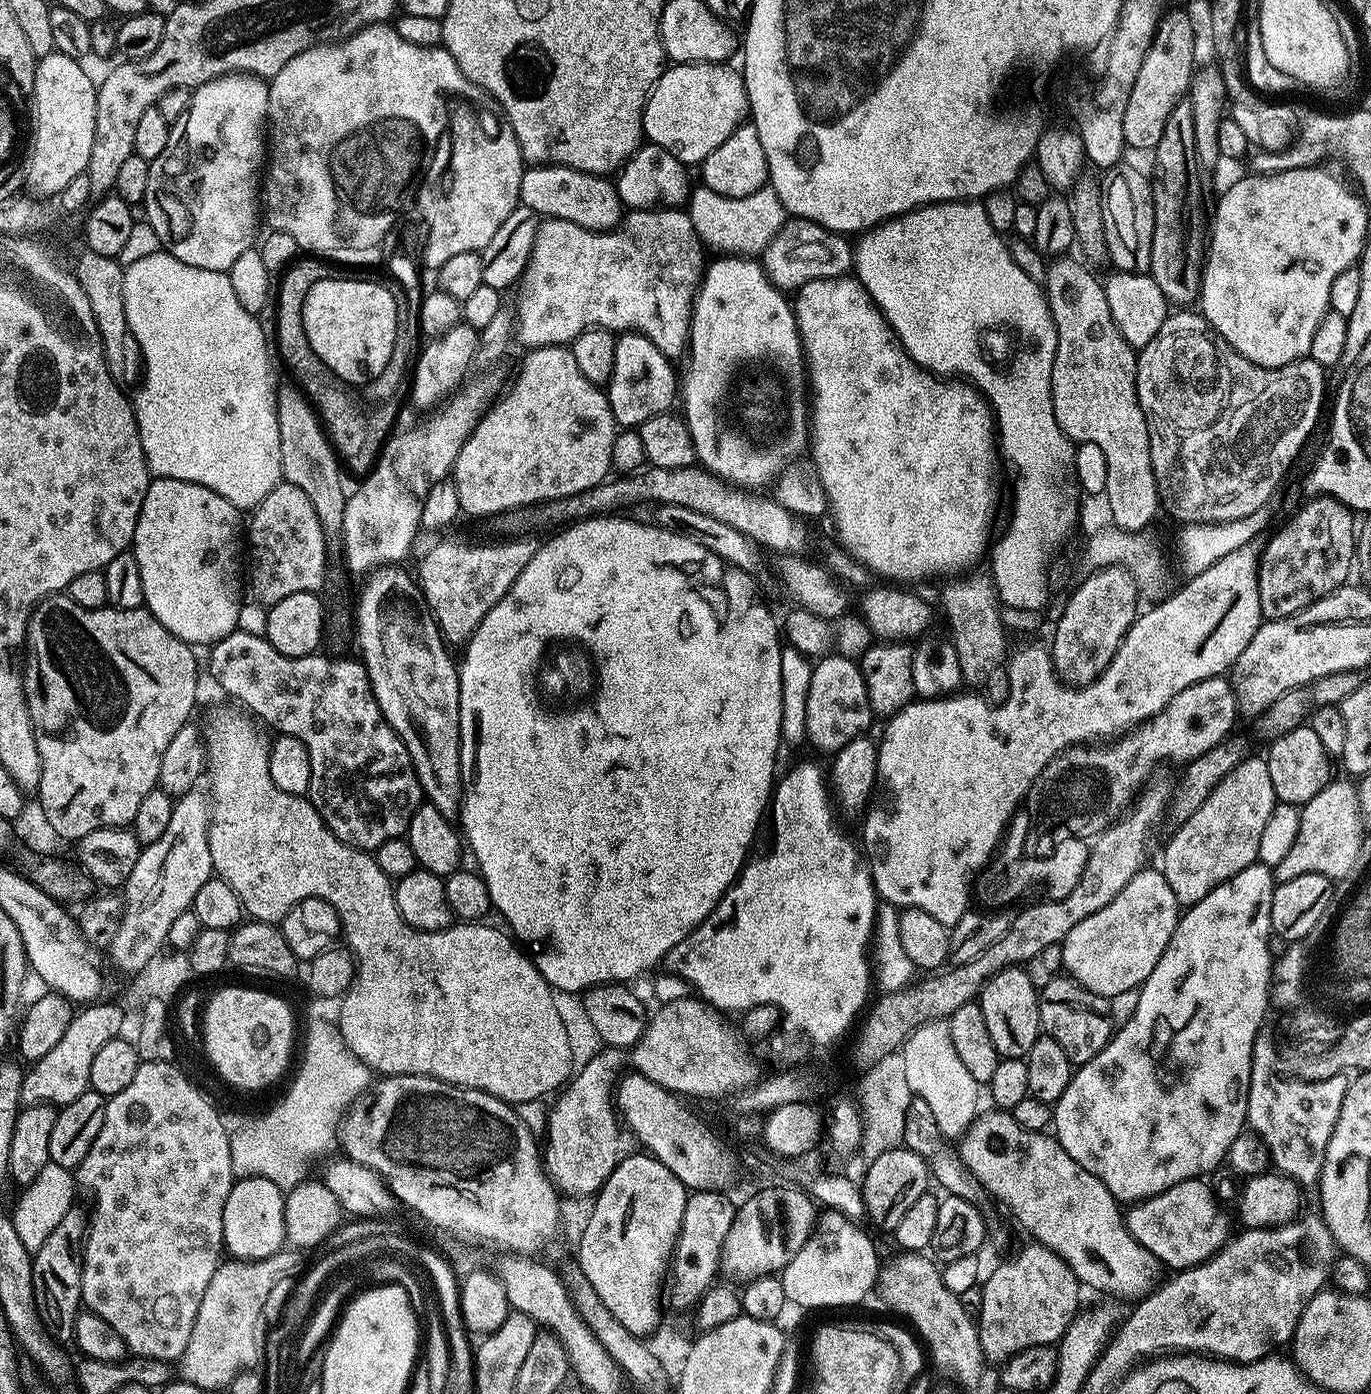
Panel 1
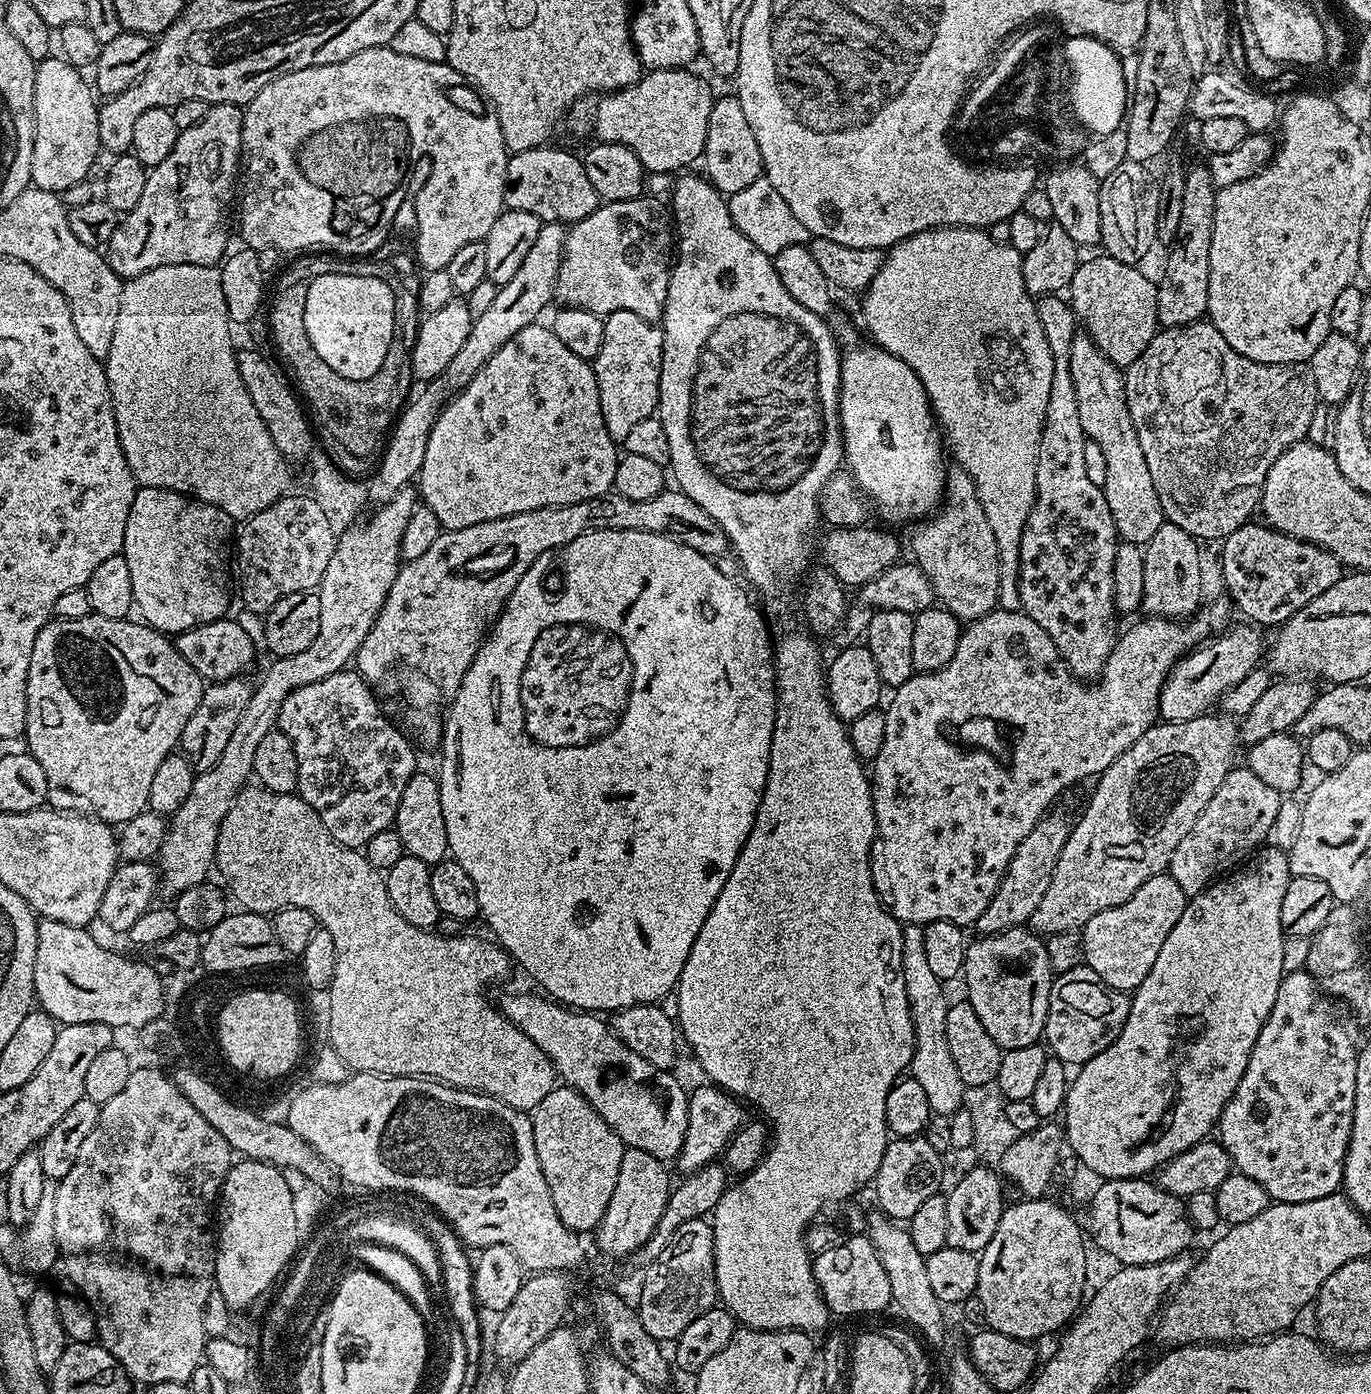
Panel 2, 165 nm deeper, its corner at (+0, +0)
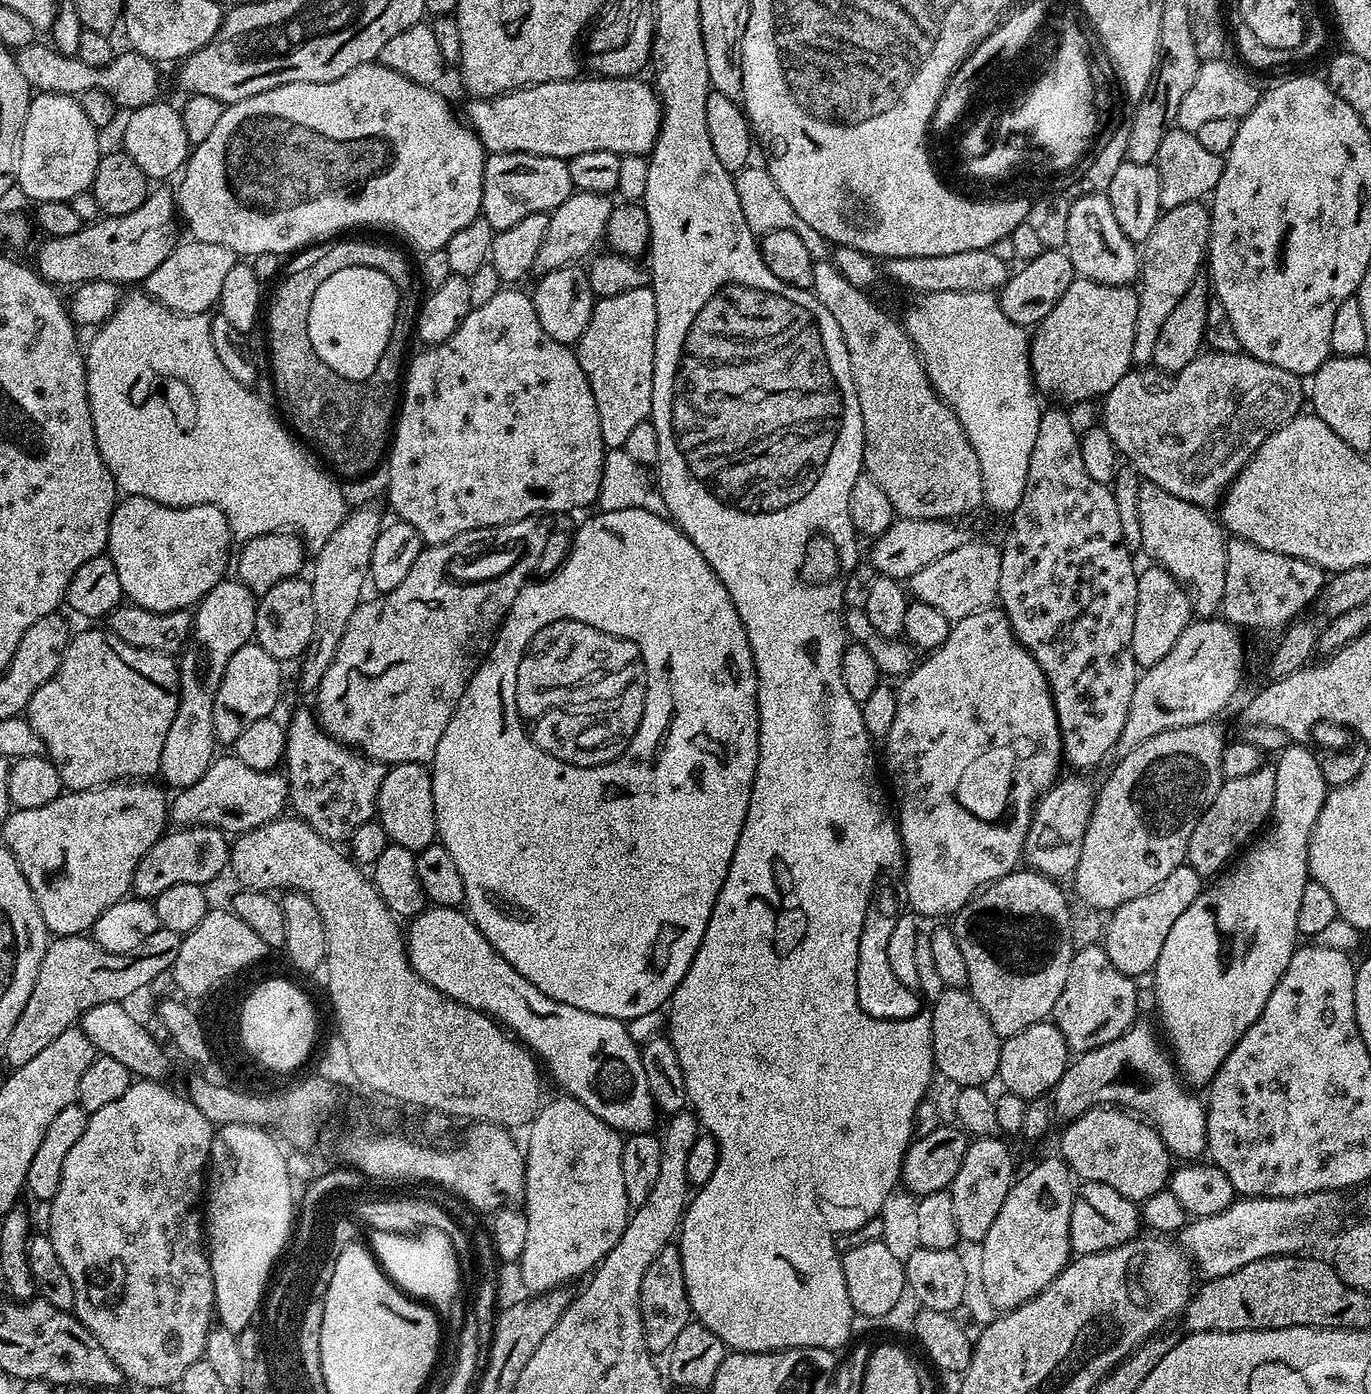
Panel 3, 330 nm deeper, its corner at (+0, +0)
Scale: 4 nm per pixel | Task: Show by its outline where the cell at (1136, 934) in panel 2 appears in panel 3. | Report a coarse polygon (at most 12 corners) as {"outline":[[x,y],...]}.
{"outline":[[1185,862],[1115,908],[1102,947],[1127,976],[1156,967],[1201,876]]}

